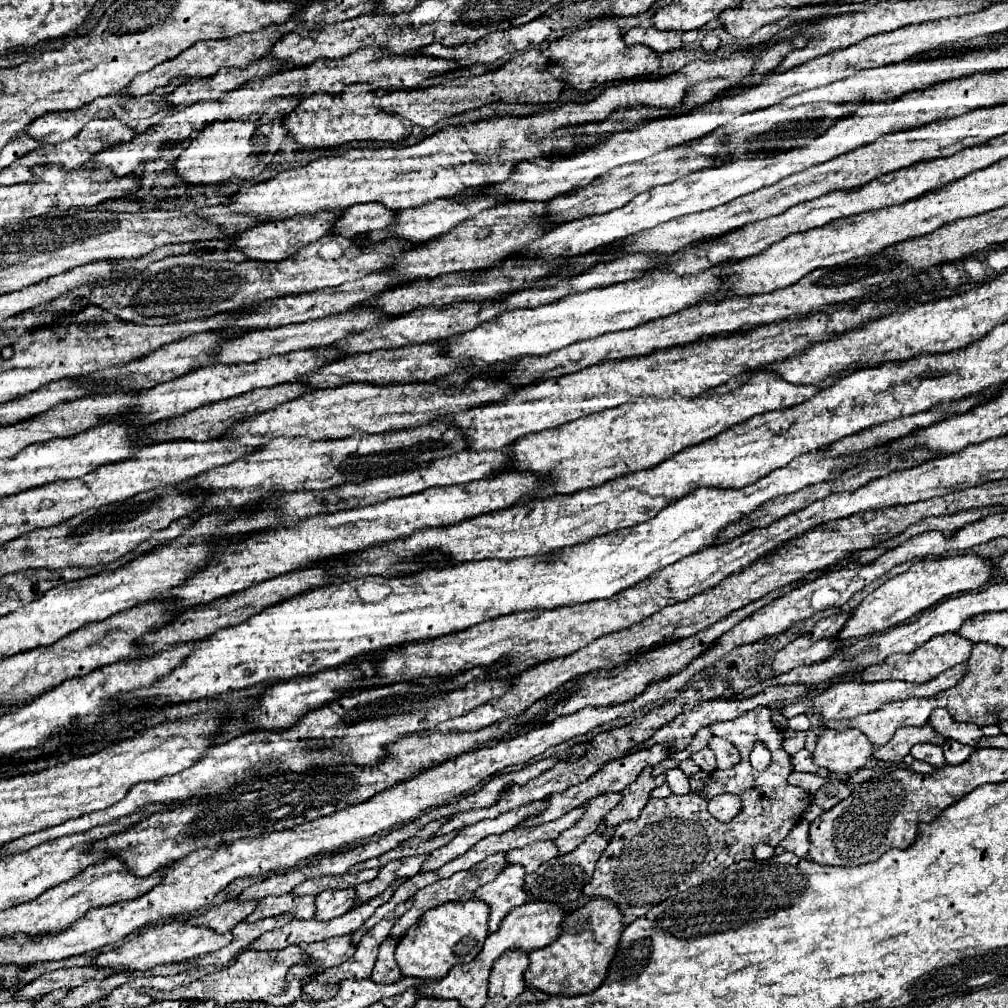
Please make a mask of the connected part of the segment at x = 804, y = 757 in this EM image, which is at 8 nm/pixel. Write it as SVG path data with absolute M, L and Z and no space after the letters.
M800 750L792 756L792 766L794 770L798 772L810 772L810 774L818 774L818 776L828 776L828 770L826 768L820 768L812 762L812 754L808 750Z

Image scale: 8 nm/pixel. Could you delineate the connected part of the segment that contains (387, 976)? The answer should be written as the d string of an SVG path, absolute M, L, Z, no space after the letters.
M384 940L384 944L380 946L380 954L378 954L378 960L376 960L372 976L370 976L374 982L392 984L398 978L402 978L400 968L398 968L398 964L394 960L394 948L396 948L396 944L398 944L398 940Z

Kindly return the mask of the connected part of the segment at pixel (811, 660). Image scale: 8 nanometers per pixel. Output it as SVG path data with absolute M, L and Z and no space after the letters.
M810 634L798 636L794 642L790 642L786 648L782 648L776 654L772 668L776 674L782 674L782 672L790 672L796 666L816 664L820 660L828 660L828 656L832 656L840 646L842 646L842 640L838 638L812 642Z

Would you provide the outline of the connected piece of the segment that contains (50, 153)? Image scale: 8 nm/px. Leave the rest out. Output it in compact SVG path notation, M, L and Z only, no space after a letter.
M83 129L74 138L71 138L70 140L56 144L41 145L40 148L37 148L36 150L25 154L23 157L17 159L13 163L13 165L10 165L3 170L14 170L14 178L16 178L16 181L14 179L13 182L13 172L12 174L9 173L10 177L12 175L11 185L13 185L17 183L26 182L26 180L30 178L30 170L28 170L28 168L30 168L32 172L32 166L36 166L38 164L60 164L65 170L77 169L90 162L90 134L93 133L89 132L86 129Z

